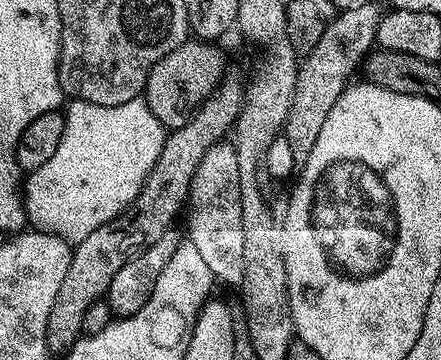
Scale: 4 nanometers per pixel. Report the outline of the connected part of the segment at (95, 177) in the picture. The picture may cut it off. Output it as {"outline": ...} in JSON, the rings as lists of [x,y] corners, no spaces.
{"outline":[[[78,99],[70,104],[65,109],[65,132],[61,135],[57,152],[41,167],[26,174],[25,208],[27,220],[36,230],[59,234],[67,241],[77,243],[85,239],[85,235],[93,235],[97,227],[109,223],[118,213],[131,206],[153,163],[157,163],[157,155],[161,155],[165,130],[143,99],[121,103],[117,107],[103,107]]]}

